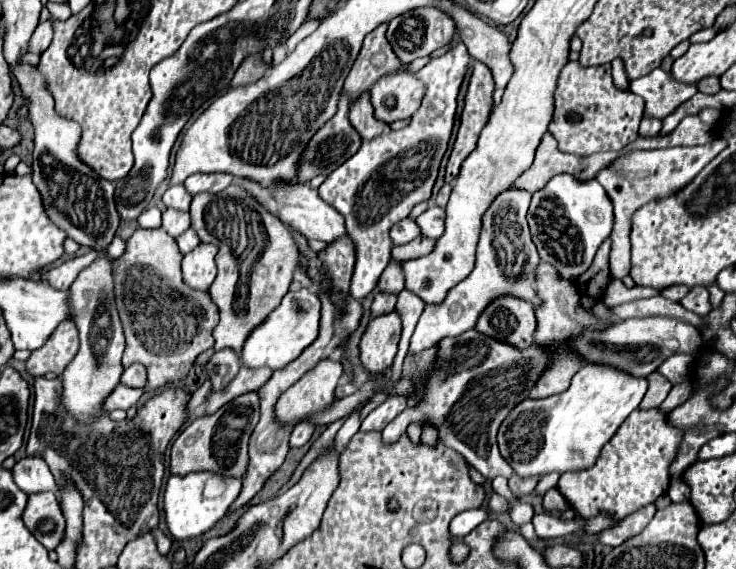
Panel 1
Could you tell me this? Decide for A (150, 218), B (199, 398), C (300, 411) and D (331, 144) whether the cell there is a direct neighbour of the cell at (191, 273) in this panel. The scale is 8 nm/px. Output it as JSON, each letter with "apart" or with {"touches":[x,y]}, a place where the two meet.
{"A":"apart","B":"apart","C":"apart","D":"apart"}

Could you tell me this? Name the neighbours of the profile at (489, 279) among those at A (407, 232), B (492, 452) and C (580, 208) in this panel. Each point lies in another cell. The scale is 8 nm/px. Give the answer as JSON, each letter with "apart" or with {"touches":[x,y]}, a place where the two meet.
{"A":"apart","B":{"touches":[455,335]},"C":{"touches":[530,232]}}

